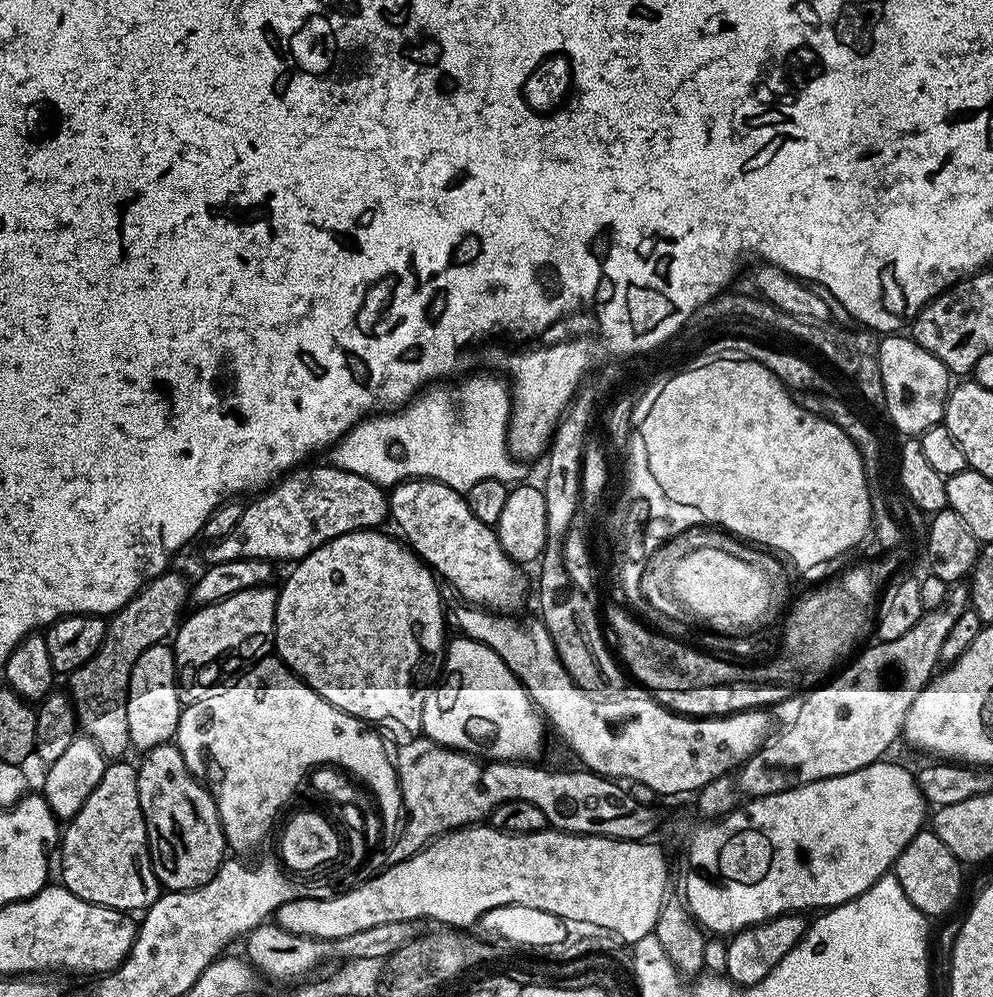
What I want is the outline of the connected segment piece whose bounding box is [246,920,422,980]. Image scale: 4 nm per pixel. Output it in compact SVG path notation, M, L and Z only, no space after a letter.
M403 920L402 922L382 922L382 926L370 926L370 930L358 930L358 934L350 934L337 940L313 940L310 936L290 934L285 928L275 922L265 922L248 933L248 953L246 959L261 977L269 976L272 980L296 980L304 976L315 964L323 960L347 962L358 958L388 959L406 942L421 935L422 924L419 920Z

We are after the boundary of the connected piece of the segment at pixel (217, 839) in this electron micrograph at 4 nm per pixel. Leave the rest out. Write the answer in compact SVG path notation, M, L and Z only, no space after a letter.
M175 743L154 746L143 753L141 760L144 761L139 761L136 781L154 874L165 889L174 892L210 882L226 859L224 828L220 825L216 799L192 775Z

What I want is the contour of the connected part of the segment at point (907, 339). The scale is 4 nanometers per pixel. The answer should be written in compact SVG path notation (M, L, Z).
M888 334L880 340L880 373L884 387L883 407L888 408L892 424L908 438L919 437L930 426L944 419L946 402L950 391L948 368L930 354L922 350L908 334Z

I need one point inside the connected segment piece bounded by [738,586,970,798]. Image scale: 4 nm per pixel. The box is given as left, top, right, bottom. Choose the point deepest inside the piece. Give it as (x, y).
(846, 726)

